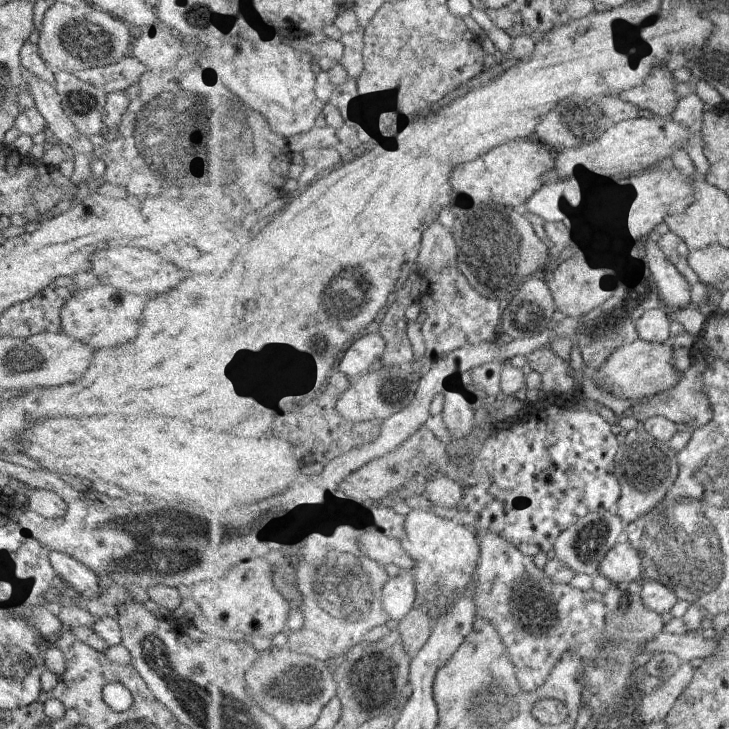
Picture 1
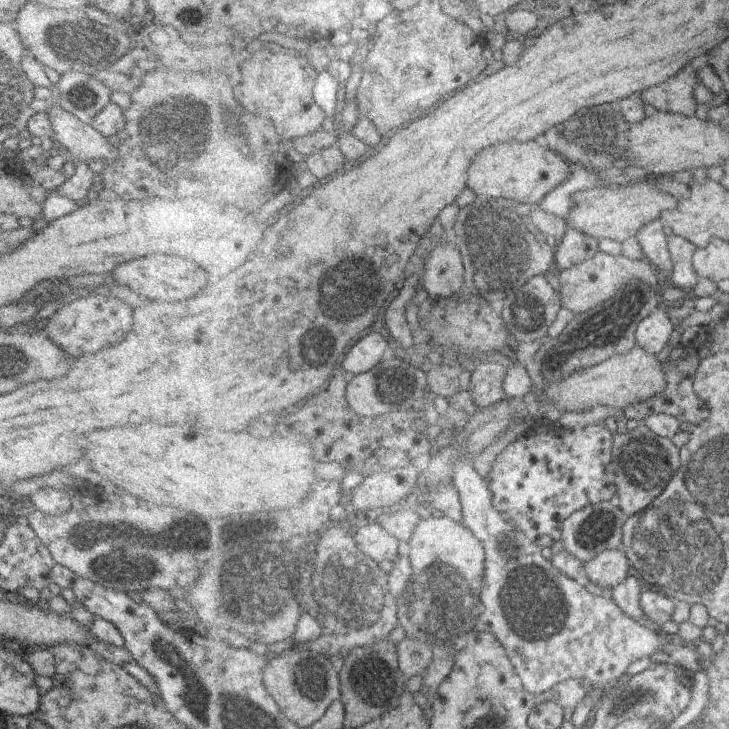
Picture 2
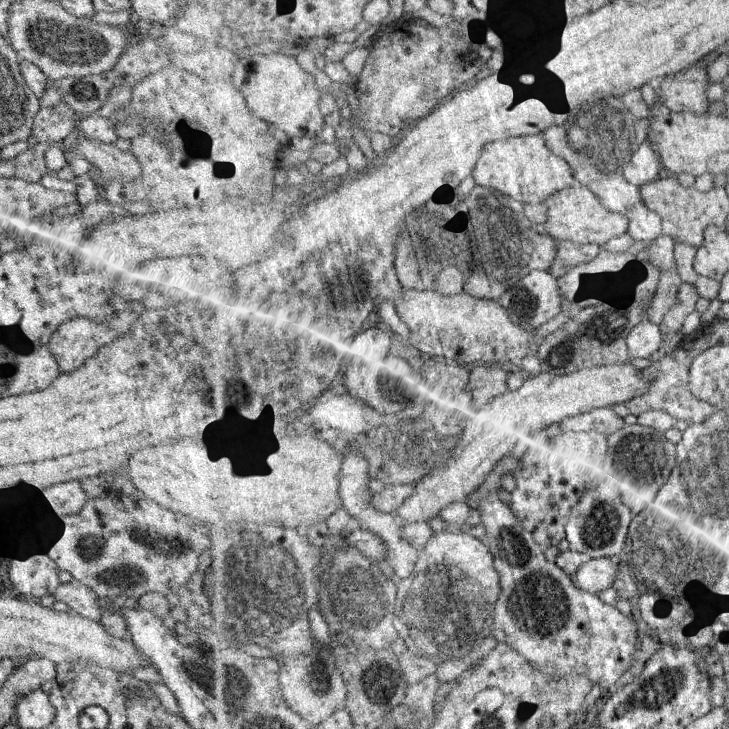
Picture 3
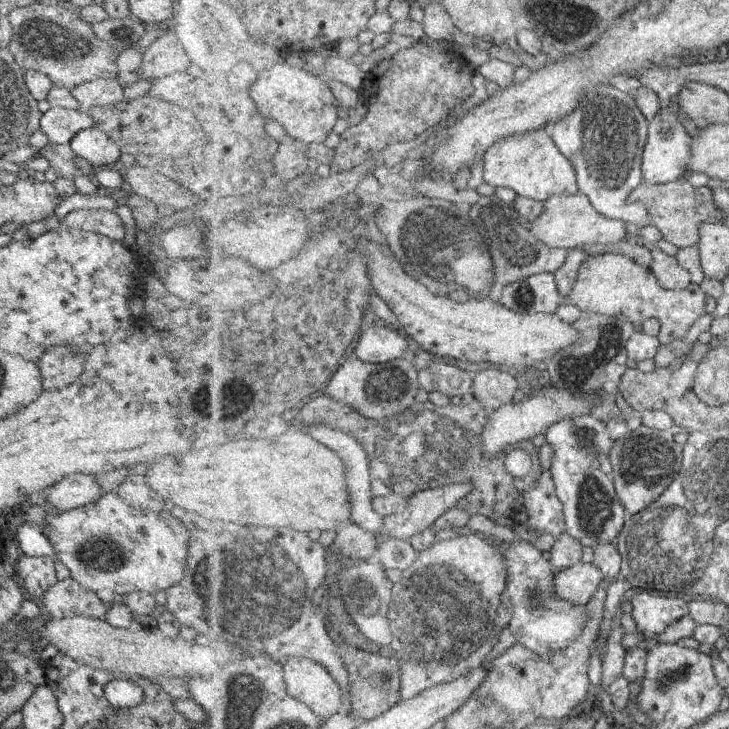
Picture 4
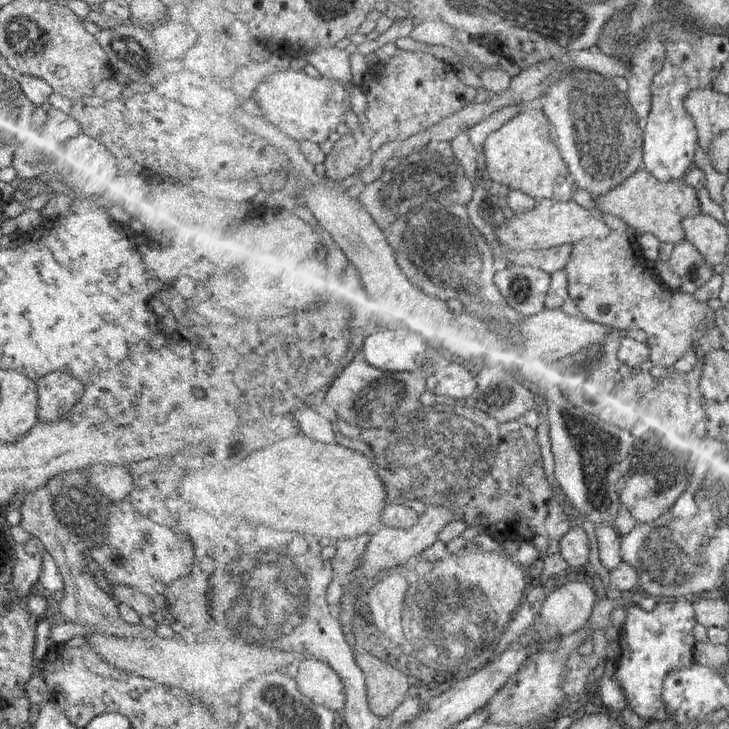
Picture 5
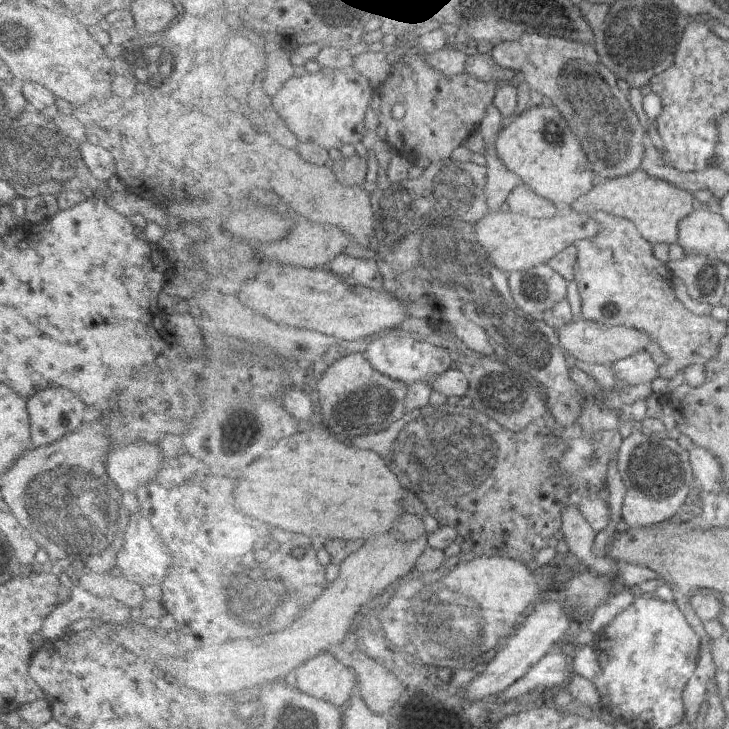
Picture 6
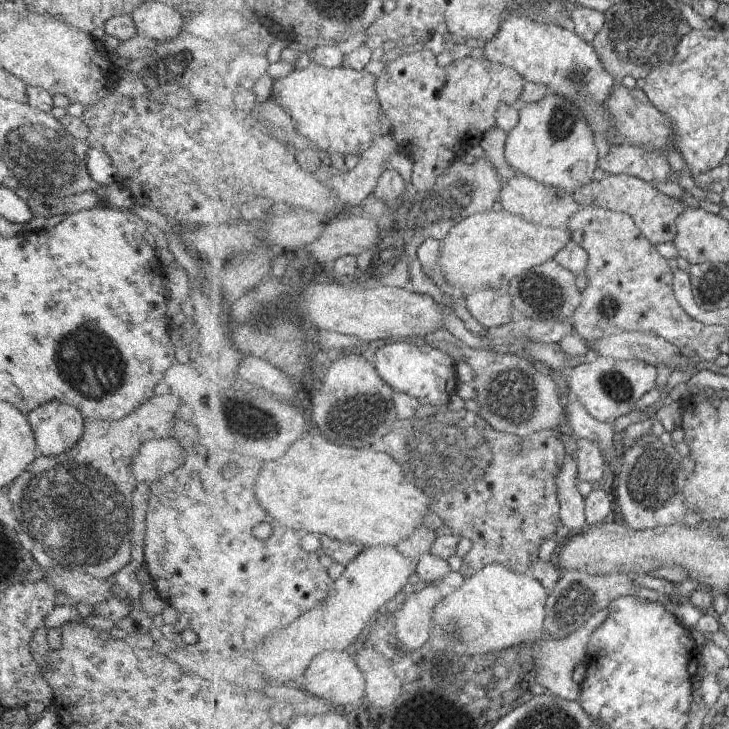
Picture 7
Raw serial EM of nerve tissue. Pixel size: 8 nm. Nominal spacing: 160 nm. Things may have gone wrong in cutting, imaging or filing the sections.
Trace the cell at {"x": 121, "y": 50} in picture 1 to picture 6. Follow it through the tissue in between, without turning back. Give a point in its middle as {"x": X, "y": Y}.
{"x": 48, "y": 46}

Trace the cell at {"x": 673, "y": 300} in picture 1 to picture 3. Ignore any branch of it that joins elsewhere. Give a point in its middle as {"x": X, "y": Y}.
{"x": 645, "y": 225}

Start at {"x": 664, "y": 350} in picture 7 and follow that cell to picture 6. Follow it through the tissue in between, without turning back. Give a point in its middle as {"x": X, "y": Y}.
{"x": 588, "y": 341}

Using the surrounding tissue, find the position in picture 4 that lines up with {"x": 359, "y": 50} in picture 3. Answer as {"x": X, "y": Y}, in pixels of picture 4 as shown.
{"x": 363, "y": 52}

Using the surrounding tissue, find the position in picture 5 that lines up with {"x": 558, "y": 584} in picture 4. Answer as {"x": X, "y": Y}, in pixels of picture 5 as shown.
{"x": 564, "y": 587}

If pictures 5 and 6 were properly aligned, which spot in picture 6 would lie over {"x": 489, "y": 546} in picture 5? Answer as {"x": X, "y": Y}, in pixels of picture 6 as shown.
{"x": 483, "y": 543}

